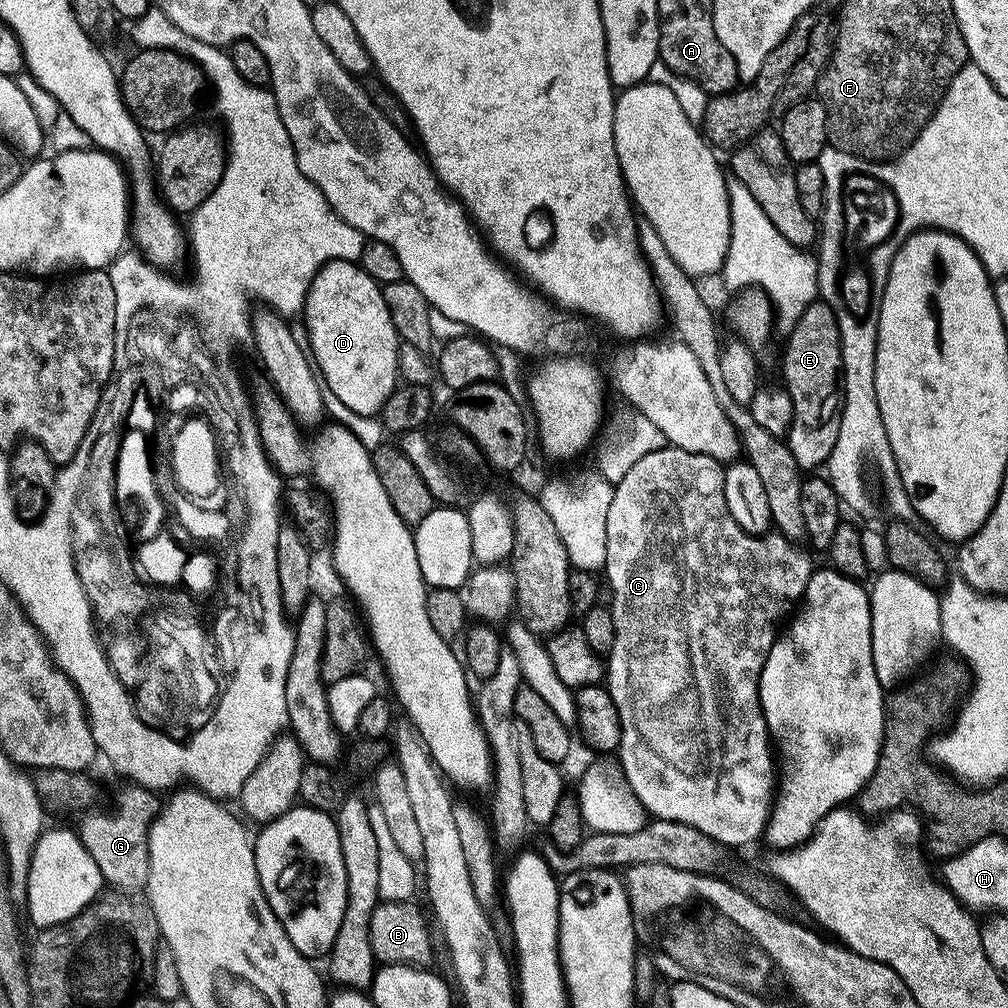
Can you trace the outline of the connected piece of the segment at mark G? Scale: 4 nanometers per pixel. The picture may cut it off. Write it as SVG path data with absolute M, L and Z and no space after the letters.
M124 786L116 796L117 808L113 812L96 812L92 810L78 827L80 840L86 846L90 858L98 862L102 870L105 885L121 892L139 893L147 889L150 875L150 854L148 853L148 830L150 816L144 811L148 804L144 801L145 793L136 786Z

